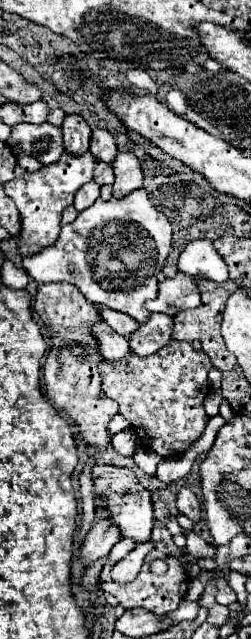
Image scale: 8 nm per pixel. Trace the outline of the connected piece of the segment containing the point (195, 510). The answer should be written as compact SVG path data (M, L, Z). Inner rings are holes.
M179 487L177 491L177 509L187 515L191 521L201 519L201 501L195 497L195 493L189 487Z

